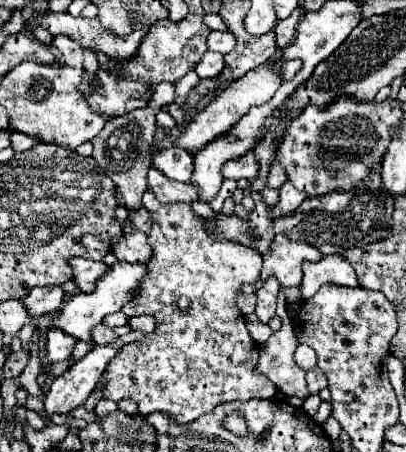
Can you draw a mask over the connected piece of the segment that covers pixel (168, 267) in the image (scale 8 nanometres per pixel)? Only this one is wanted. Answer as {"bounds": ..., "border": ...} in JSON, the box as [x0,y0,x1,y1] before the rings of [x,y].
{"bounds":[101,189,277,423],"border":[[[145,189],[143,207],[147,207],[153,217],[153,229],[149,233],[153,255],[147,263],[147,275],[141,281],[137,303],[127,303],[123,311],[129,317],[151,313],[155,317],[155,331],[141,341],[127,343],[119,349],[101,377],[101,399],[111,399],[115,403],[121,399],[133,399],[141,415],[147,417],[161,411],[171,415],[177,423],[191,423],[201,415],[211,413],[221,401],[247,401],[253,397],[271,399],[277,389],[267,377],[259,377],[253,371],[255,361],[259,359],[259,347],[249,337],[243,323],[245,317],[235,303],[243,283],[259,281],[261,253],[233,241],[213,241],[203,227],[203,219],[193,213],[189,203],[159,203],[155,193]]]}

